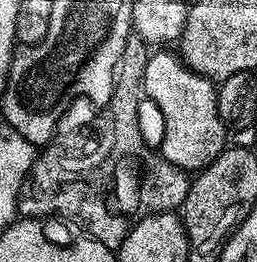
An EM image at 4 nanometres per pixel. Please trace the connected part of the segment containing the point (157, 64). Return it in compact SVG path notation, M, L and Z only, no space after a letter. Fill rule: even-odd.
M158 49L149 56L144 74L145 98L151 99L158 106L159 113L162 114L162 147L160 146L162 158L178 168L179 172L197 173L203 171L212 161L216 161L218 154L226 150L228 127L218 111L218 92L215 84L187 69L177 54L169 55L168 52L170 51L166 49Z

